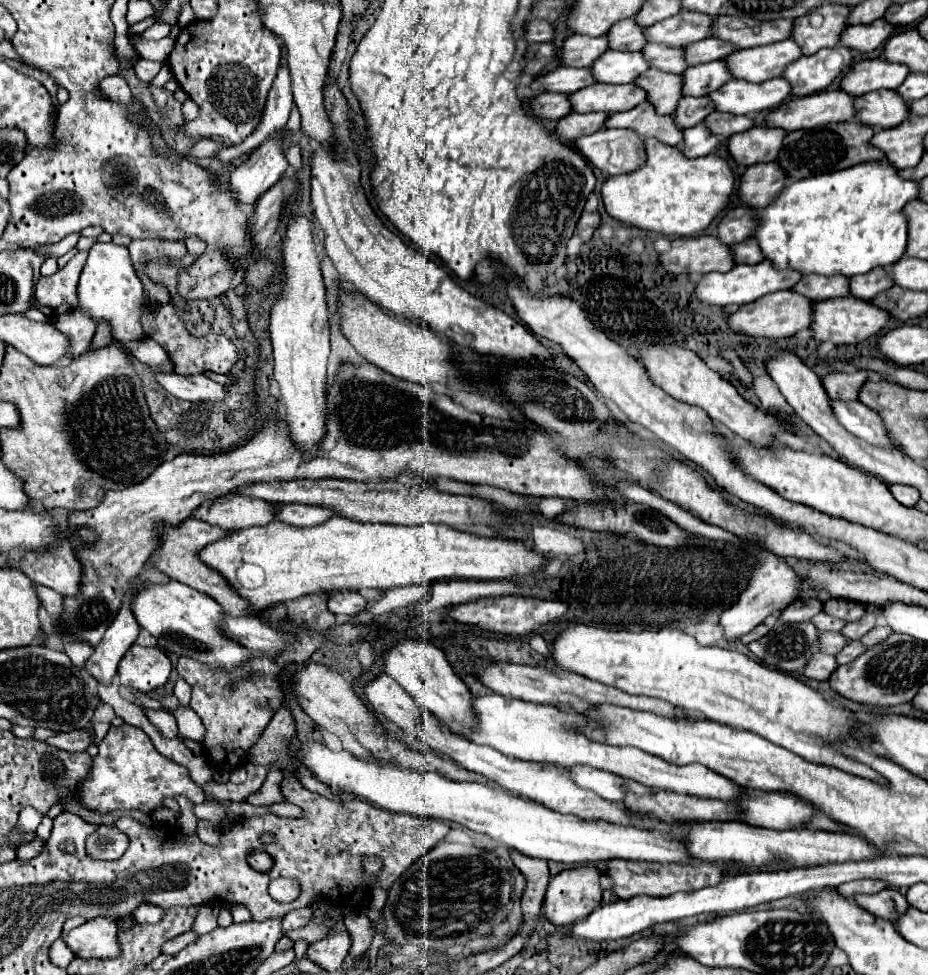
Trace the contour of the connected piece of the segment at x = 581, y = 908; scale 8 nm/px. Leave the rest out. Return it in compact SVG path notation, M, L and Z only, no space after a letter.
M579 866L573 870L559 872L555 878L551 878L551 882L547 886L547 894L545 894L545 902L543 902L545 918L557 926L569 926L569 924L589 916L601 904L603 890L599 886L599 878L601 878L601 870L597 870L595 866Z

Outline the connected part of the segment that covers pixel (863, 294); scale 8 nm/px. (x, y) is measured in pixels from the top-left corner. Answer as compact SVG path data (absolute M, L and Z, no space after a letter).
M873 268L873 272L867 272L865 276L851 276L849 278L849 290L851 296L859 300L871 300L879 292L887 290L893 282L889 280L887 272L883 268Z

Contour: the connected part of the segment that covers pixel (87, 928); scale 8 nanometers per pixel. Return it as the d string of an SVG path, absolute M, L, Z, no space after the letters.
M93 918L73 928L63 942L77 958L115 958L121 954L117 944L117 920Z

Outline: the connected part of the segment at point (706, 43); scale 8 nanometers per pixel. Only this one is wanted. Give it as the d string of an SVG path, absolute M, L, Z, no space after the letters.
M705 38L697 44L685 46L685 60L689 60L689 66L697 66L713 60L723 60L731 52L735 52L735 48L729 42L723 42L719 38Z

